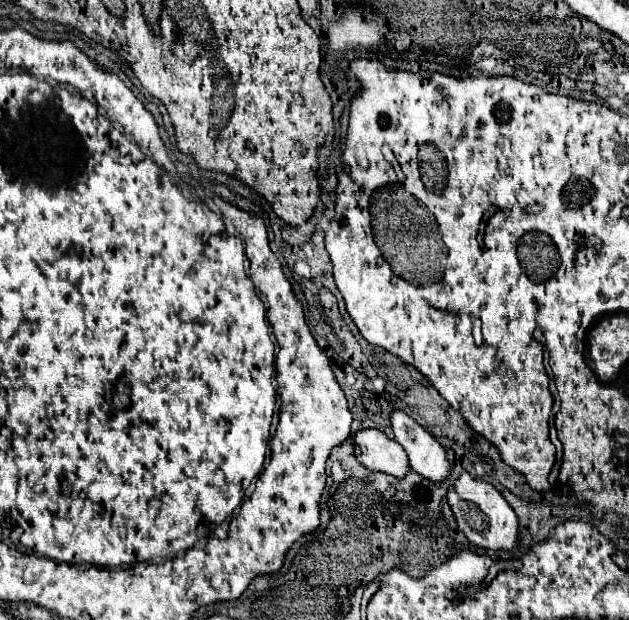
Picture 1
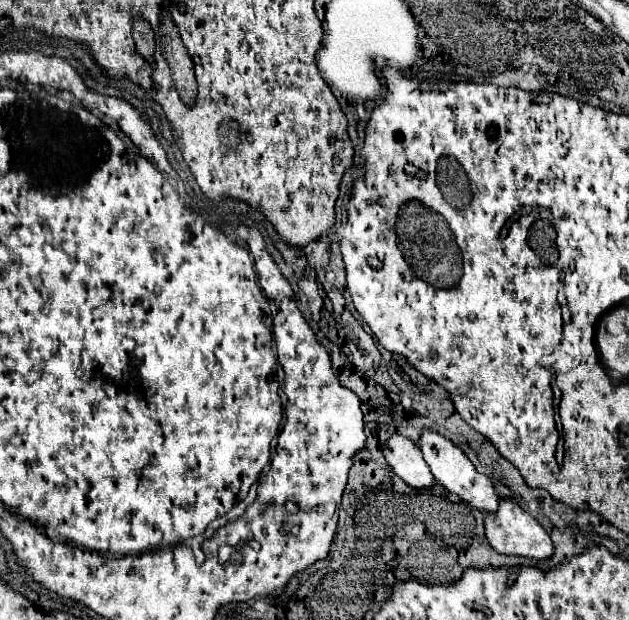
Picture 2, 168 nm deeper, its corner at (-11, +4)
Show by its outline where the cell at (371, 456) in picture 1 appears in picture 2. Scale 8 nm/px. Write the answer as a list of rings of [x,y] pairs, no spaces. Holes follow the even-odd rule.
[[[399,434],[391,436],[385,444],[385,458],[393,472],[411,488],[431,488],[435,484],[421,450],[413,444],[413,440]]]

